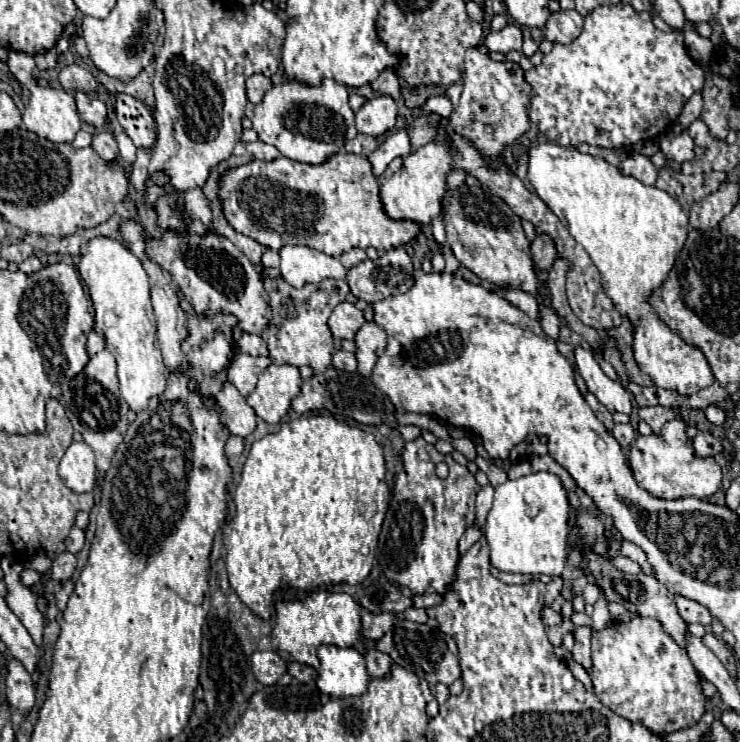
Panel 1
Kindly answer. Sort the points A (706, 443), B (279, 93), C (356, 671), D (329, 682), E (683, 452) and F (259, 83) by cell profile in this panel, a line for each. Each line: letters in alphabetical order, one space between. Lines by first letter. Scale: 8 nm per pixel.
A
B
C D
E
F

